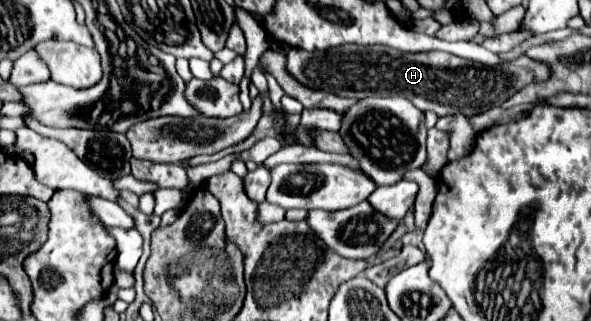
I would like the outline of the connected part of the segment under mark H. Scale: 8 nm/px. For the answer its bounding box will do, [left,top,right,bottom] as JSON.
[287,45,551,117]

